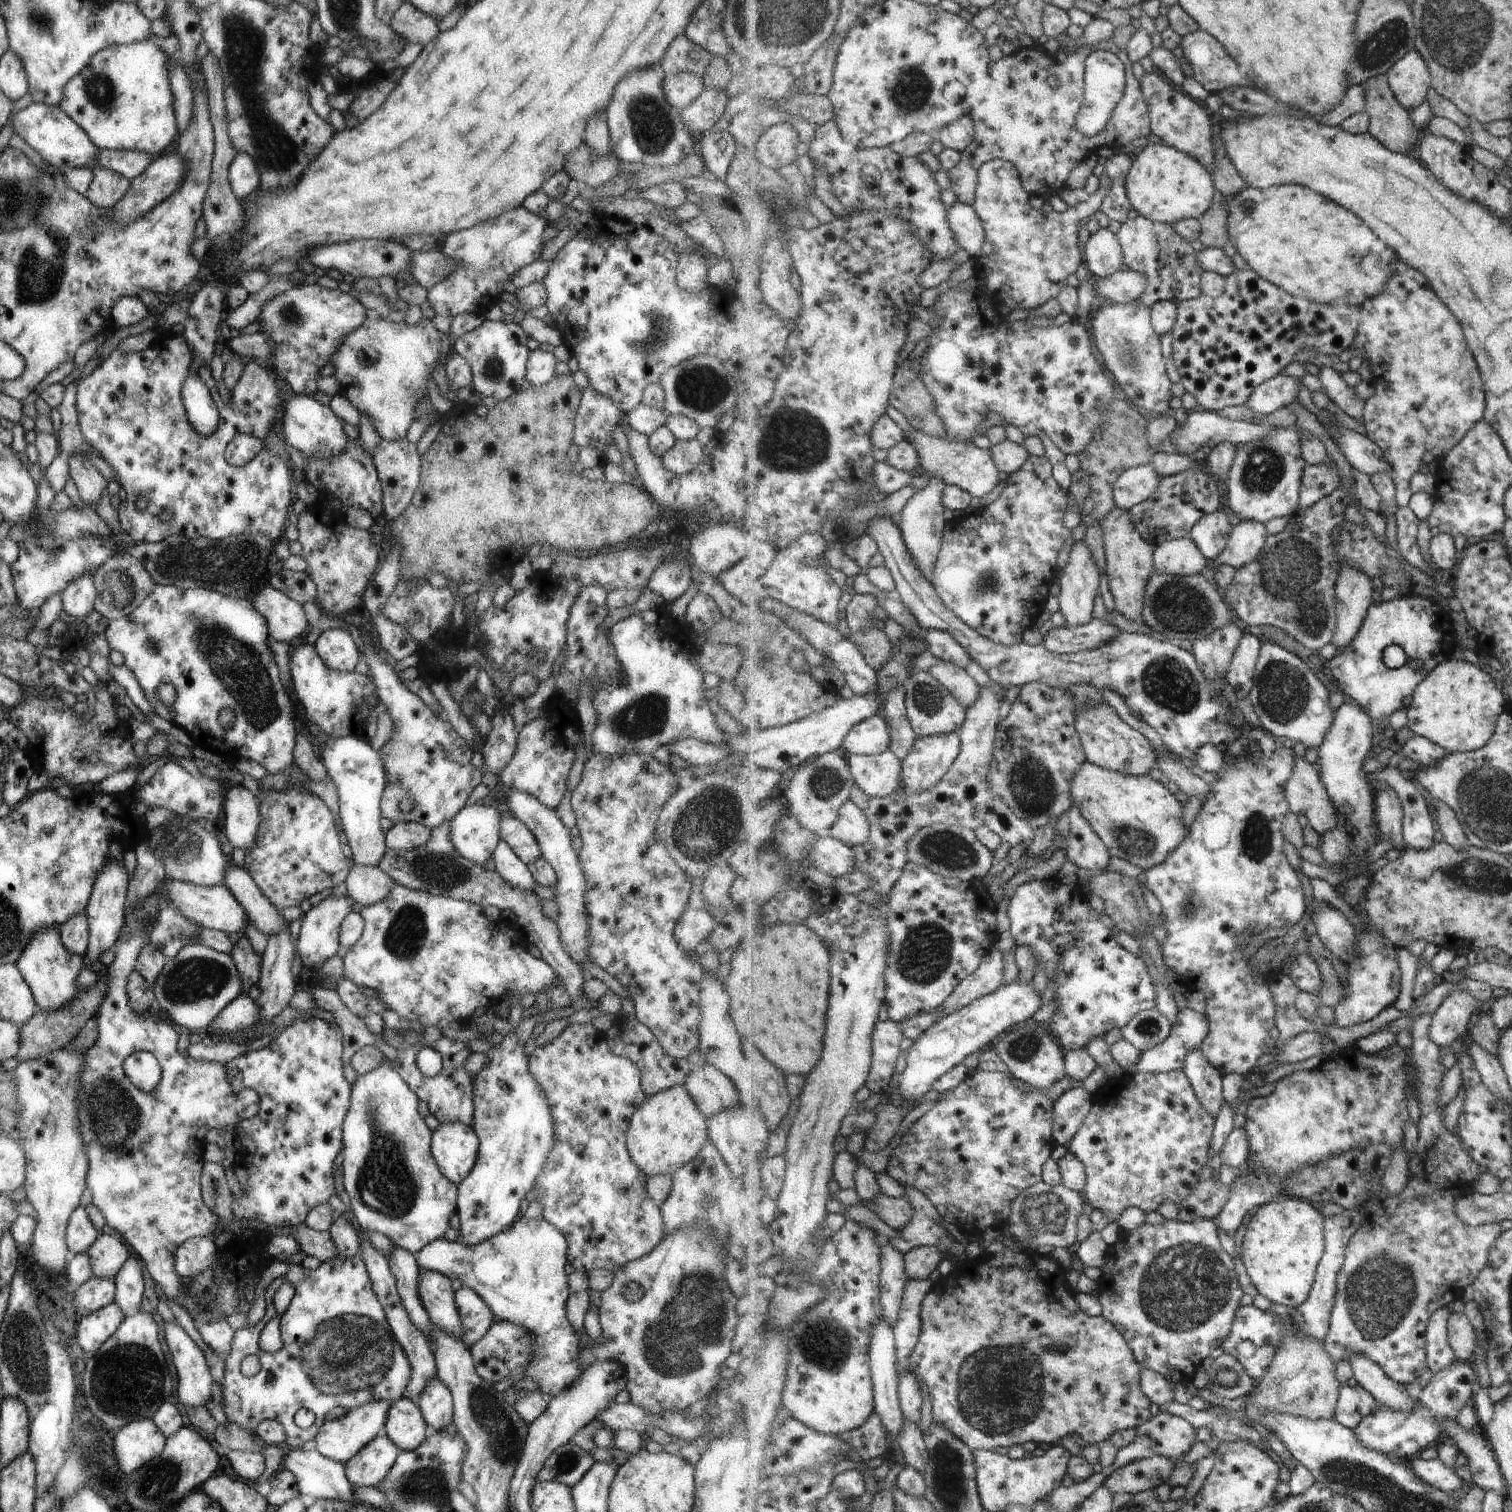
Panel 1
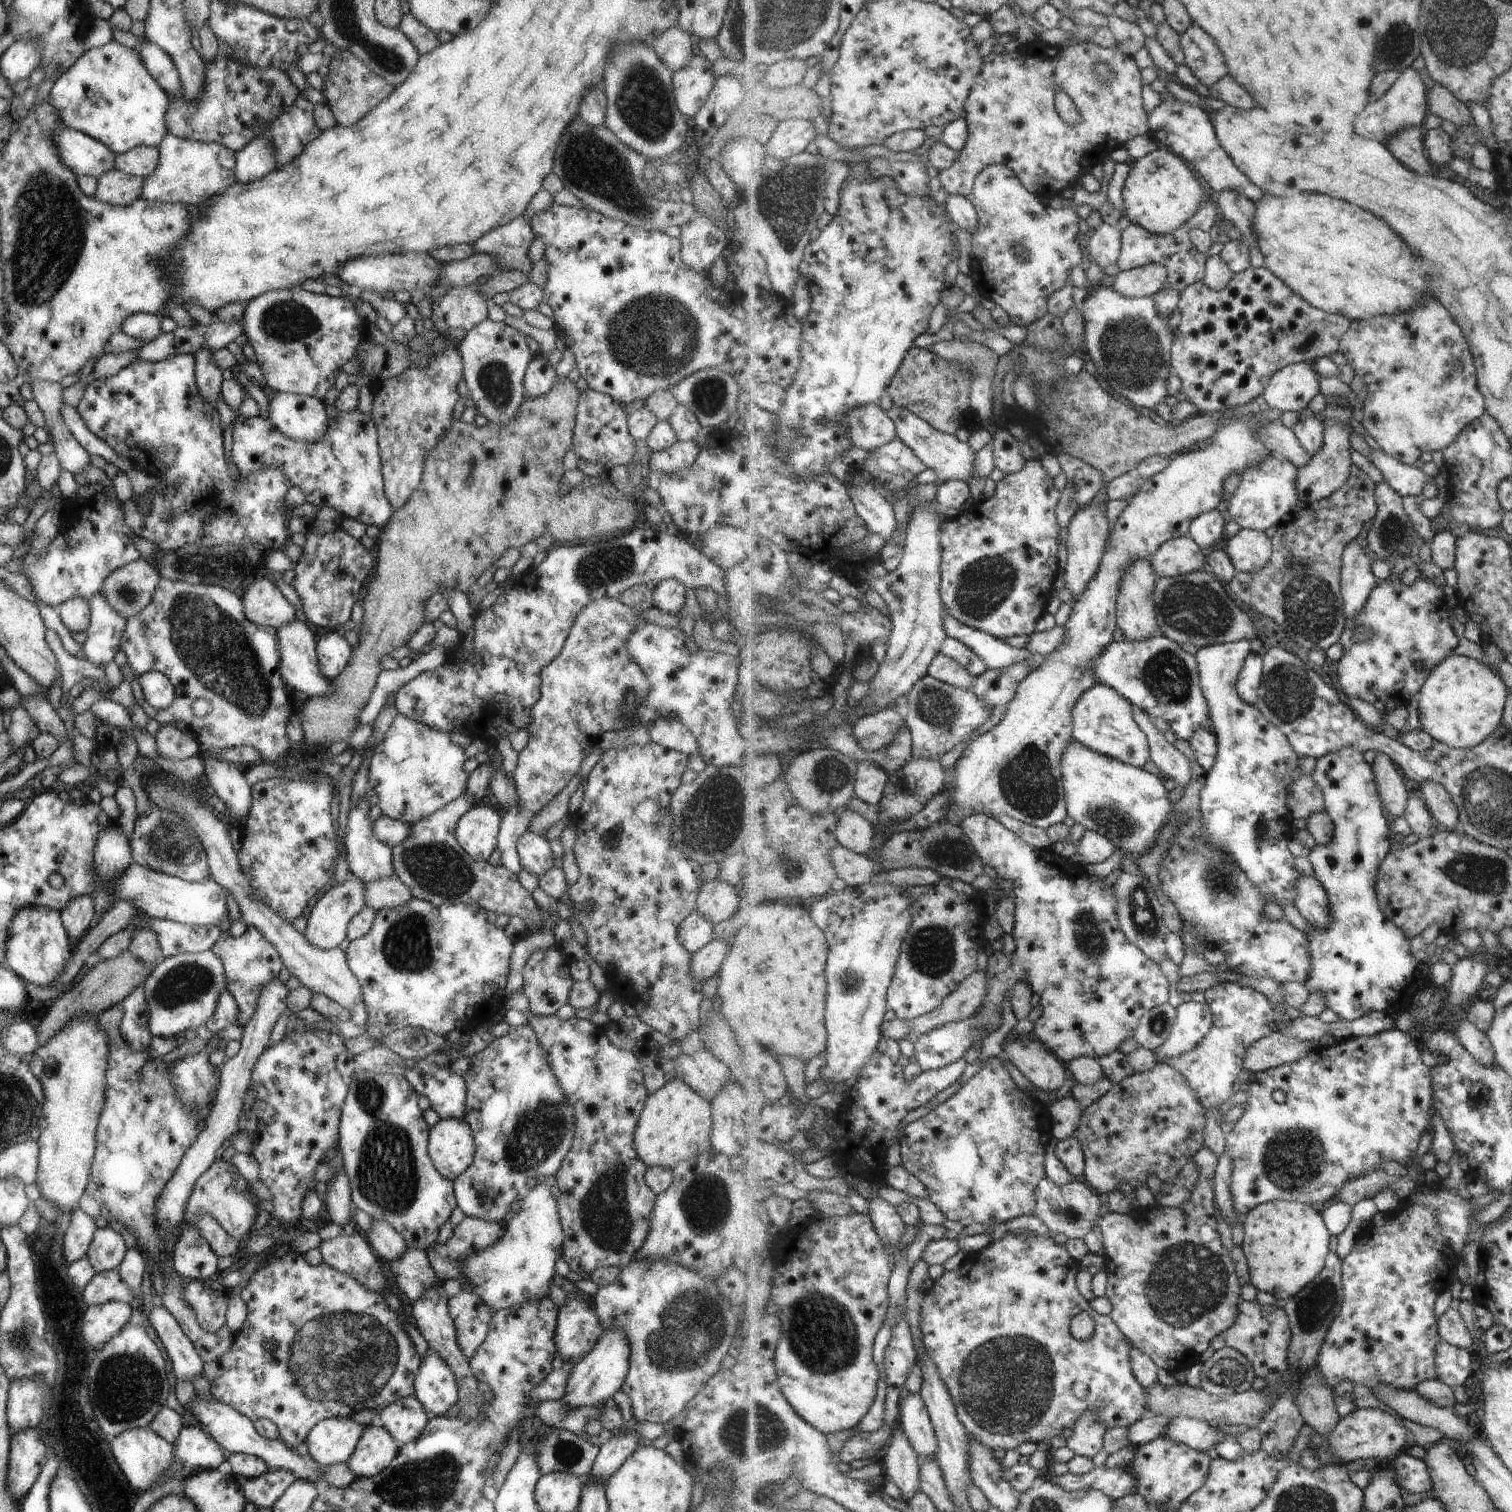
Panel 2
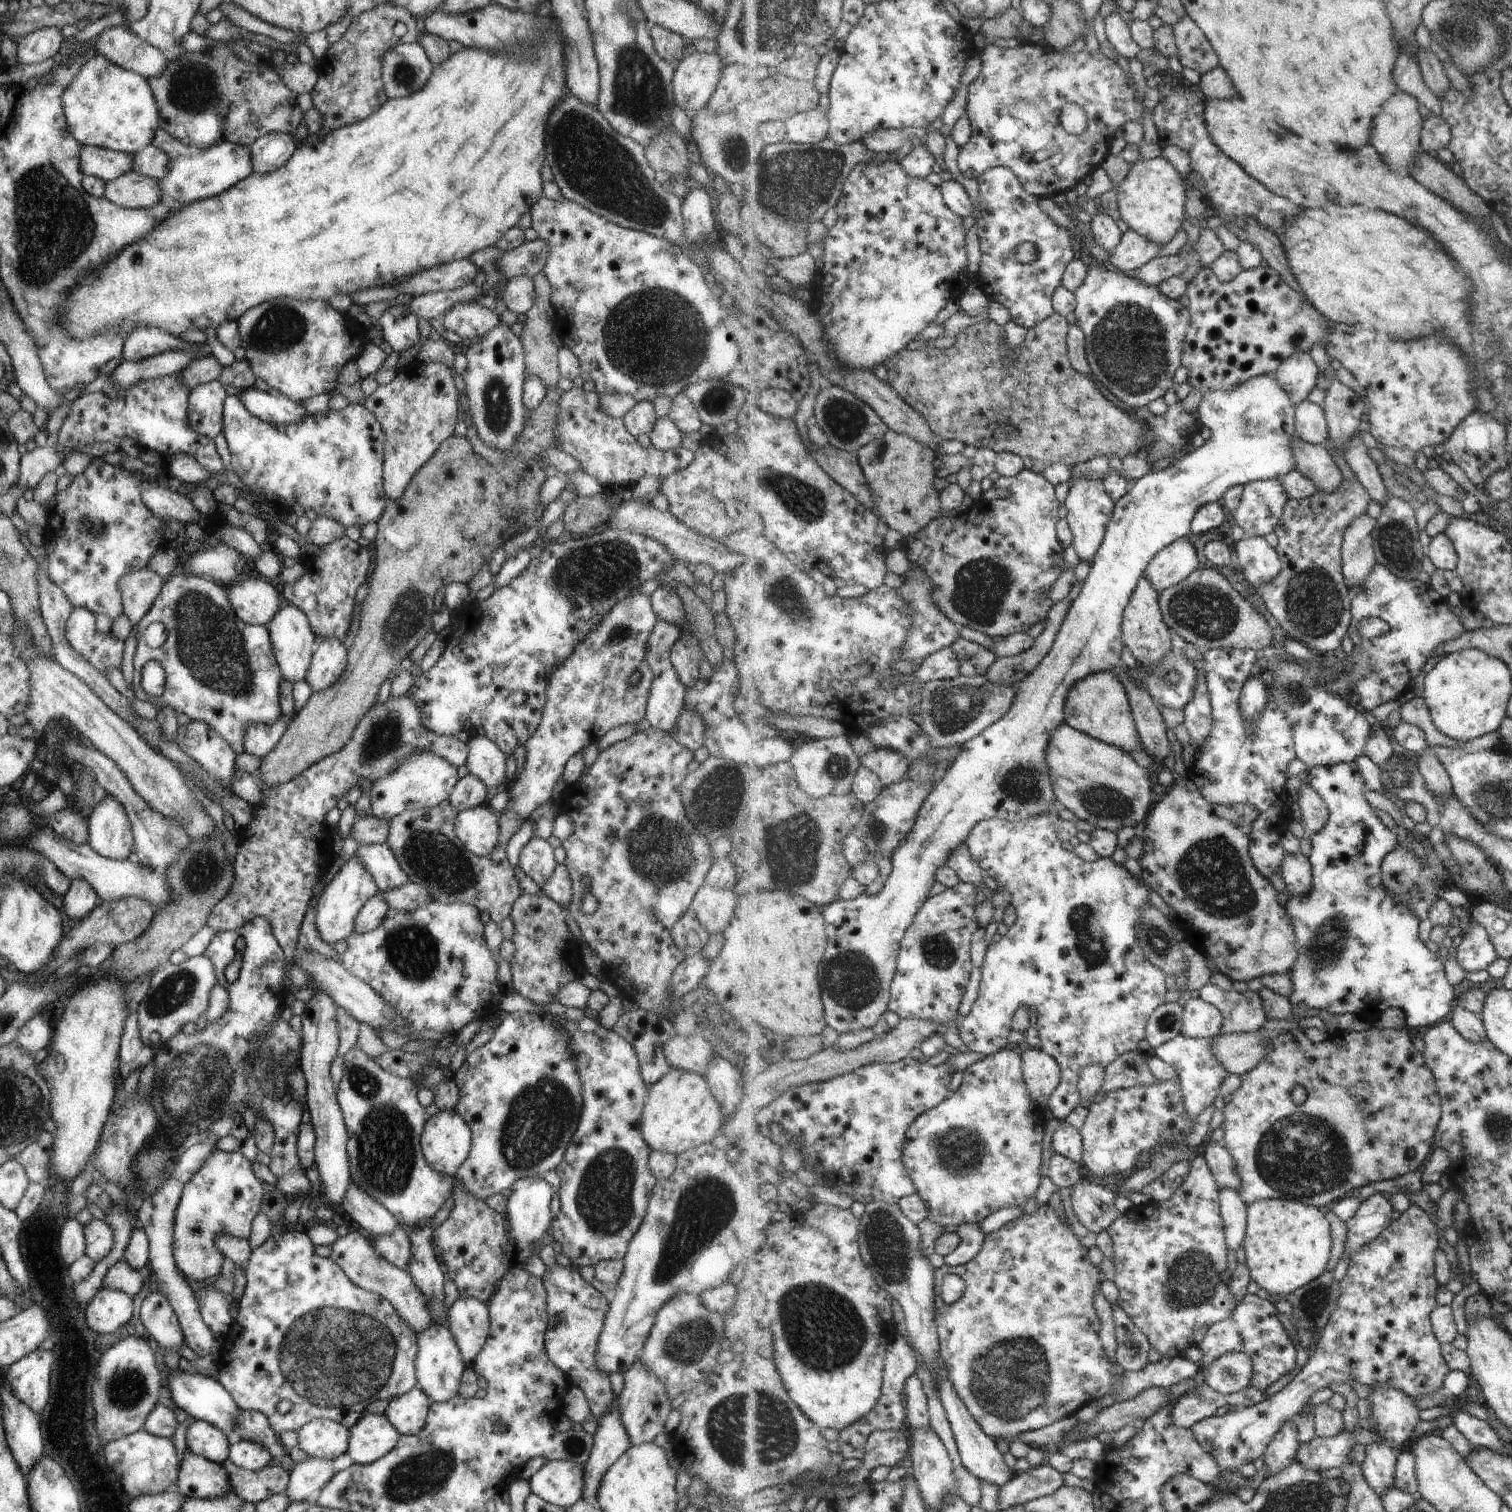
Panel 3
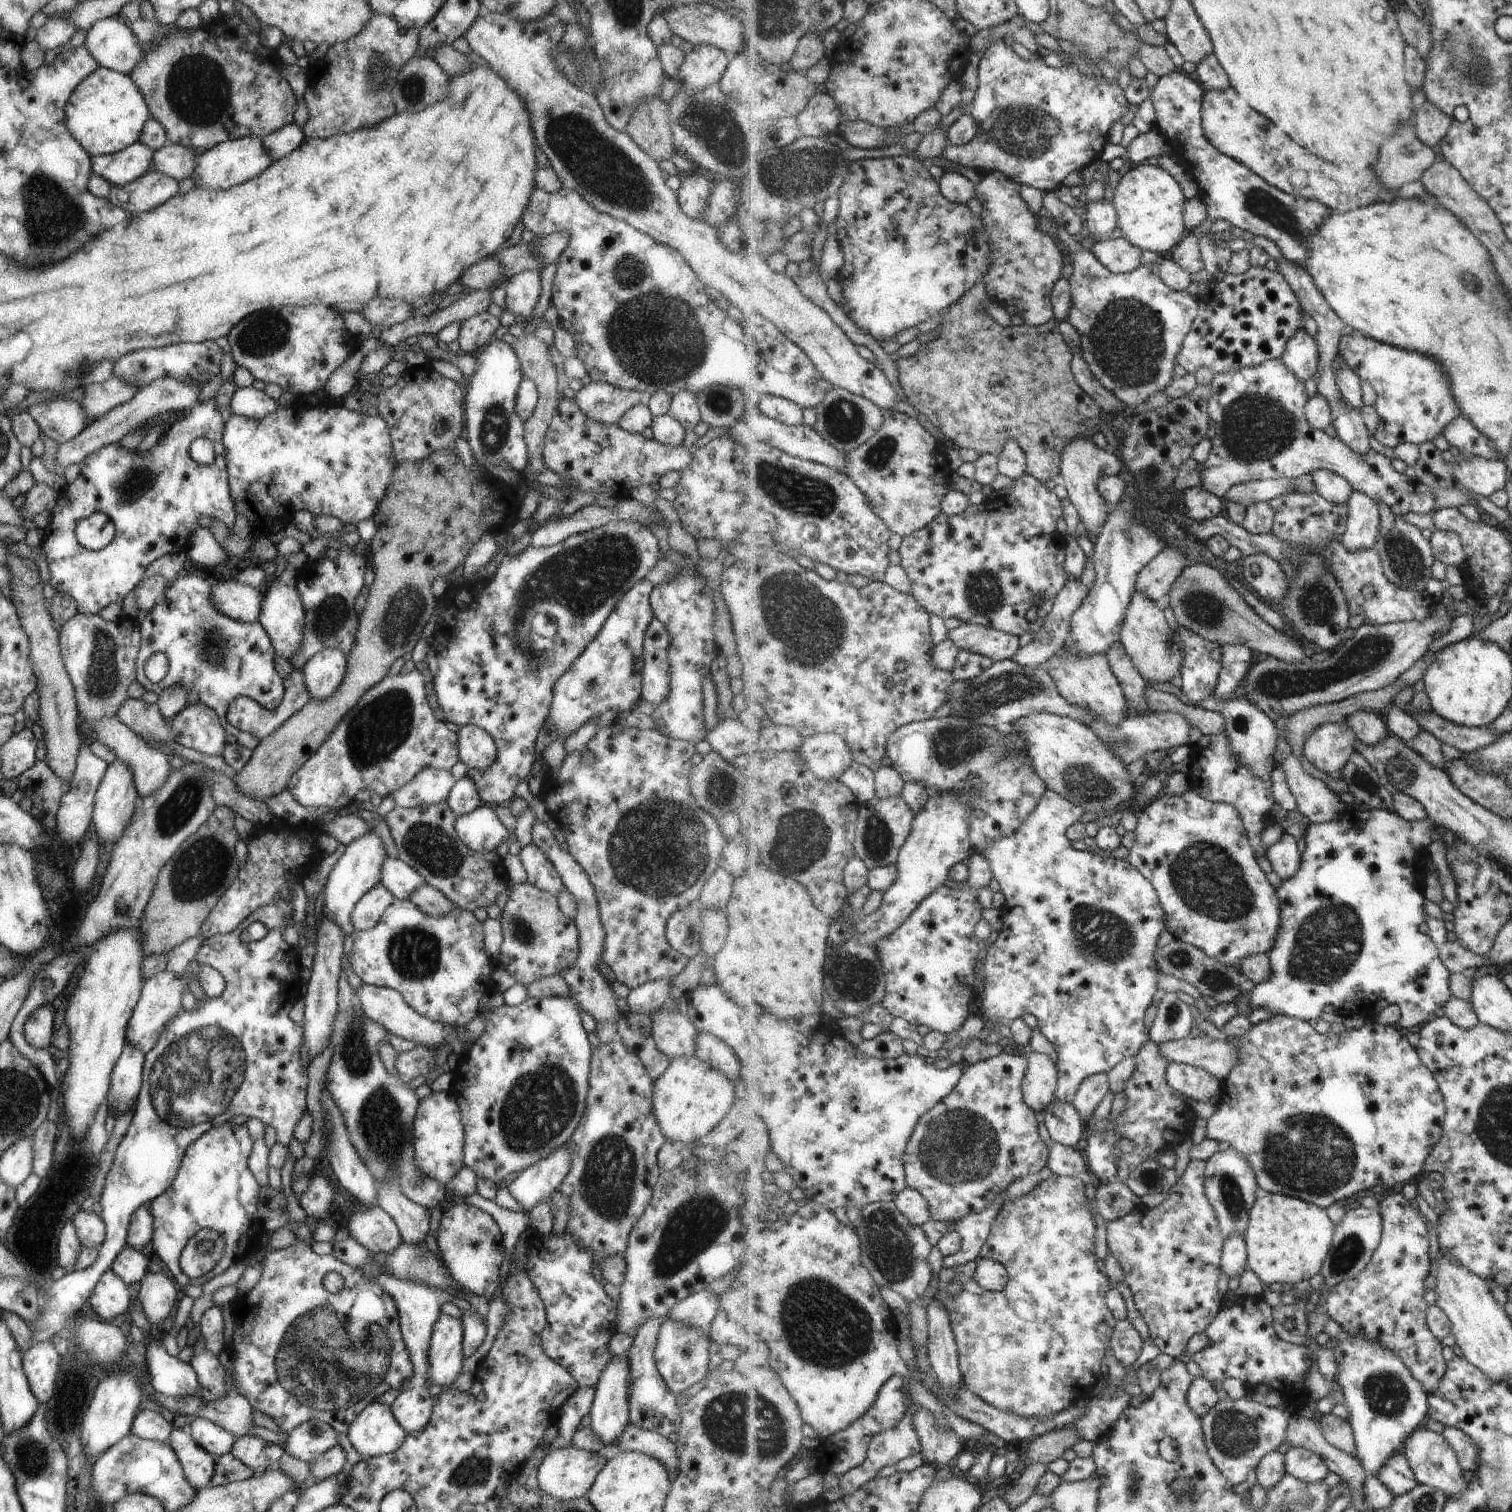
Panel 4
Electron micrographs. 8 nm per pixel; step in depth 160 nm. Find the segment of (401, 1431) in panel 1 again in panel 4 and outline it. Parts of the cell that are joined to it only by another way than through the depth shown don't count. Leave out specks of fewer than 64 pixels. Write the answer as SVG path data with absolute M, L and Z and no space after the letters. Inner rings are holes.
M422 1385L401 1390L388 1407L403 1430L411 1433L421 1430L427 1424L434 1398L439 1390L437 1385Z

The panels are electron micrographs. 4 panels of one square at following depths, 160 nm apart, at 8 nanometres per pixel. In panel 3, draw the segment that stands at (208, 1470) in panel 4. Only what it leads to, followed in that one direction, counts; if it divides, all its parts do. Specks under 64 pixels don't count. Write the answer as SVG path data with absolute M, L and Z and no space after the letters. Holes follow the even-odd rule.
M187 1450L180 1461L174 1488L183 1497L202 1499L233 1491L228 1483L227 1473L220 1464Z

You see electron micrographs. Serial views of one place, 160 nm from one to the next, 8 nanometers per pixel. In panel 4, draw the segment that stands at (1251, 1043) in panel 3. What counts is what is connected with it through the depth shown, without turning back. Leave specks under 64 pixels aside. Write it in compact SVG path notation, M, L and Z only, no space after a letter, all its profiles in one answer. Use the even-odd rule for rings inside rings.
M1201 1034L1158 1045L1169 1065L1177 1063L1201 1067L1221 1082L1239 1060L1237 1049L1230 1043L1230 1038L1214 1040Z

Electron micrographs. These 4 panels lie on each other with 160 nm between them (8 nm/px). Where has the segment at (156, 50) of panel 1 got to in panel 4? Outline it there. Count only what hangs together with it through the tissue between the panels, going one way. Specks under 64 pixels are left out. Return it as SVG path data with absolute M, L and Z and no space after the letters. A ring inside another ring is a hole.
M98 66L69 95L64 106L65 126L88 155L113 154L138 140L150 112L129 75Z

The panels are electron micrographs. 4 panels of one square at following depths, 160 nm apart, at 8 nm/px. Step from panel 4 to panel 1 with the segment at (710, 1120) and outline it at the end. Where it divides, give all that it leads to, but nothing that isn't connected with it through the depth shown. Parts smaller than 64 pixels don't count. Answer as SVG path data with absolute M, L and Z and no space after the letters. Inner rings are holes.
M673 1086L648 1096L635 1110L625 1130L625 1148L631 1162L646 1178L675 1173L708 1141L706 1120L682 1086Z

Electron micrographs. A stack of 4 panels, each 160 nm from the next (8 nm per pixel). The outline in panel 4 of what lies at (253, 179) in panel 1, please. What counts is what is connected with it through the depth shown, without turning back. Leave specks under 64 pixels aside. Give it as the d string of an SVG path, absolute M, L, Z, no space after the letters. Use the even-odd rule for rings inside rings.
M287 123L281 126L280 129L270 132L262 136L261 142L264 149L272 160L277 160L297 148L306 138L301 130L295 123Z

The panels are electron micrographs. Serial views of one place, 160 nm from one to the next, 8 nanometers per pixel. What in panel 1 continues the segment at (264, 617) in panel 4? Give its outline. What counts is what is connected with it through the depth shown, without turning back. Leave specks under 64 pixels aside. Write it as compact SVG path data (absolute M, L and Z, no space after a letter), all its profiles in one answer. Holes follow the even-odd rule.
M305 641L293 650L289 668L295 696L301 703L309 724L317 726L327 737L349 737L351 734L358 738L362 736L368 714L377 704L375 688L369 676L326 668L313 646Z

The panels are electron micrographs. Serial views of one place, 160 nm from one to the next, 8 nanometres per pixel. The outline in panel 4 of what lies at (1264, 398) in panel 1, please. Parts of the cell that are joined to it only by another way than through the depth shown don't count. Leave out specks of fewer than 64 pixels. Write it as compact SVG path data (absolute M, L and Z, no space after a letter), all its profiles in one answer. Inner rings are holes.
M1305 329L1289 339L1284 355L1280 358L1298 379L1307 382L1320 367L1320 347L1317 339Z

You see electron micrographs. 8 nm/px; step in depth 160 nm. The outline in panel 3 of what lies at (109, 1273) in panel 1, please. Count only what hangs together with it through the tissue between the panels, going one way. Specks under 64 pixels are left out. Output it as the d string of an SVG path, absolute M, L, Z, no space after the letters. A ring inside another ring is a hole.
M90 1219L83 1225L84 1254L94 1263L100 1261L109 1252L113 1244L113 1231L104 1221Z

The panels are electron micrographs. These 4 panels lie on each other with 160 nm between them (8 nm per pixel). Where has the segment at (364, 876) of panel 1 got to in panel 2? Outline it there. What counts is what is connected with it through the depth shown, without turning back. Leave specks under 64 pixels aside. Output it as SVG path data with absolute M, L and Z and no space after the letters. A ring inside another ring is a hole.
M397 877L373 878L363 881L363 904L375 910L401 906L411 898L411 891Z

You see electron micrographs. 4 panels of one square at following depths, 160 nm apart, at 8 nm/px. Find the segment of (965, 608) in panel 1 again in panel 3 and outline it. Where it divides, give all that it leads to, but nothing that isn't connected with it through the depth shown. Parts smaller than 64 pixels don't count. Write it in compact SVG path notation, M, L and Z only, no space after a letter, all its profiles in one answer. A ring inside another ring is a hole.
M1025 469L1014 477L1000 477L995 483L995 488L1005 487L1010 492L1010 497L998 498L987 501L980 498L974 501L969 508L962 513L956 513L955 516L941 516L929 523L923 530L917 532L912 537L907 537L904 540L904 554L908 560L911 560L912 566L924 569L932 580L932 601L937 605L937 608L941 609L941 612L945 613L953 622L960 624L961 626L968 626L969 628L978 630L984 635L989 637L1009 636L1015 633L1026 633L1035 626L1035 624L1046 623L1049 611L1052 610L1054 600L1049 595L1052 588L1055 587L1057 579L1061 576L1061 570L1065 570L1065 560L1063 560L1063 552L1065 552L1065 546L1061 544L1058 537L1057 523L1059 518L1059 508L1061 508L1061 502L1057 500L1057 494L1055 494L1055 486L1042 476L1041 473L1033 472L1032 470Z

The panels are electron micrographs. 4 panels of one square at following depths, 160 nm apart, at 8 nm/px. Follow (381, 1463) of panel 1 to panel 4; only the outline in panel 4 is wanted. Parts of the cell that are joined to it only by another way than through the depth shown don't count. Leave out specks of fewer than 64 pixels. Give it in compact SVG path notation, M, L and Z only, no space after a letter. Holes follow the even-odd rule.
M370 1402L349 1425L348 1441L363 1457L393 1452L401 1446L406 1430L394 1419L392 1410L383 1403Z

